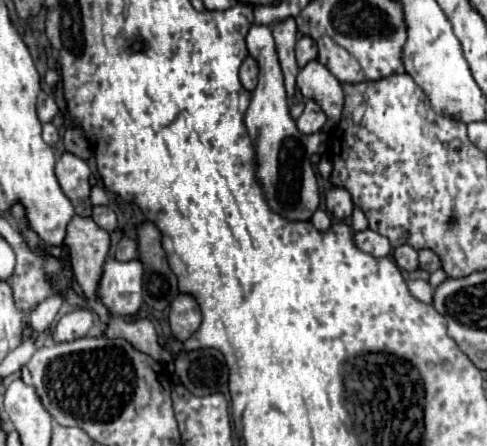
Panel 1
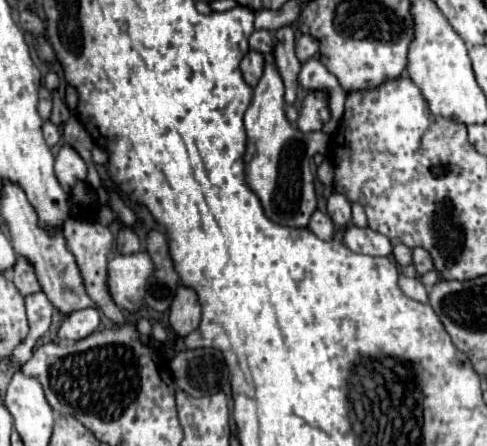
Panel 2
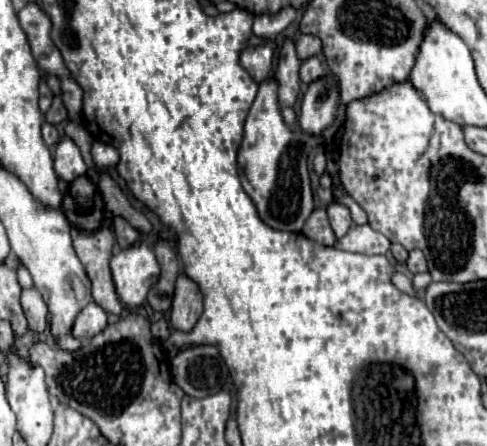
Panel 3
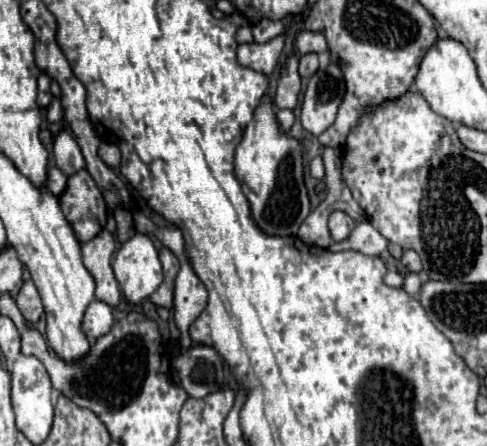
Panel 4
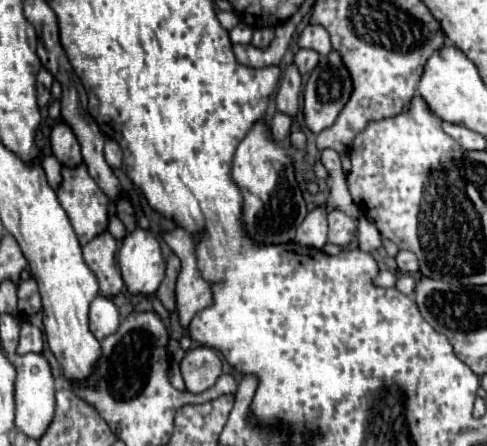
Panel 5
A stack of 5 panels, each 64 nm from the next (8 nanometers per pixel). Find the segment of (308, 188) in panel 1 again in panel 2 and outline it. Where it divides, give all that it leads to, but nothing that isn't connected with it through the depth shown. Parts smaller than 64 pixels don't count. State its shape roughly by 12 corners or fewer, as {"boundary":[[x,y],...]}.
{"boundary":[[274,40],[244,114],[246,180],[270,220],[306,226],[316,210],[310,158],[330,136],[286,118]]}

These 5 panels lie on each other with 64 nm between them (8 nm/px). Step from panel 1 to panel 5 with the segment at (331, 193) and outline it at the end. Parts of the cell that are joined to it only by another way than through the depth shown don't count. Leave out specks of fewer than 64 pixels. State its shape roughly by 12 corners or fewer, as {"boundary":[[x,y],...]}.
{"boundary":[[336,210],[328,214],[328,242],[350,246],[356,220]]}

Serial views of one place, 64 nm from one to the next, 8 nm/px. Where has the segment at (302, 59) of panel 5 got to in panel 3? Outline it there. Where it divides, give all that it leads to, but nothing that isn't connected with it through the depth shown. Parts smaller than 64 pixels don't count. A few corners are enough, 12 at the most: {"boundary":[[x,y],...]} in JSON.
{"boundary":[[316,56],[302,62],[300,80],[312,84],[326,72]]}

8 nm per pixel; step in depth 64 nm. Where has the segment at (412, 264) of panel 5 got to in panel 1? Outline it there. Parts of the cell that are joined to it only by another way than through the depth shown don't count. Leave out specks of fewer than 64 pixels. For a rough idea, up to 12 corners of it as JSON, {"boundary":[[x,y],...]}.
{"boundary":[[420,250],[420,268],[434,272],[440,256],[432,250]]}

